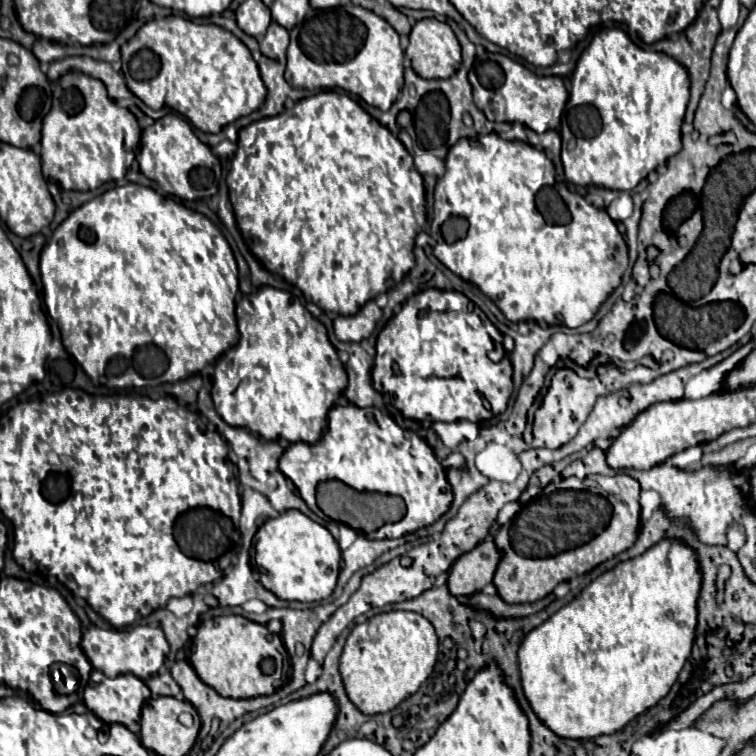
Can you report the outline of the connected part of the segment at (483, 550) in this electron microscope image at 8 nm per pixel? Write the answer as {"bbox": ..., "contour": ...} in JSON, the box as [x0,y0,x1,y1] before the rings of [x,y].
{"bbox":[448,540,502,596],"contour":[[[492,540],[480,542],[476,548],[460,556],[448,574],[448,588],[454,596],[472,596],[492,582],[502,550]]]}

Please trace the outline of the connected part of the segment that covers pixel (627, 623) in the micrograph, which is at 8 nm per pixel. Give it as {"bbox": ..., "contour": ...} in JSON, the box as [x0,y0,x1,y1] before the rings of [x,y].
{"bbox":[518,538,702,740],"contour":[[[672,538],[660,540],[658,544],[648,548],[648,552],[644,552],[642,556],[636,556],[636,558],[626,560],[626,562],[620,562],[616,568],[612,568],[612,570],[604,572],[602,576],[598,576],[570,604],[566,604],[556,614],[552,614],[544,624],[534,628],[524,638],[524,642],[522,642],[520,650],[518,650],[522,688],[526,692],[528,702],[532,704],[536,716],[540,716],[540,720],[544,724],[548,724],[548,728],[552,728],[552,732],[556,732],[558,736],[582,740],[582,738],[594,738],[594,736],[600,736],[600,734],[612,734],[616,730],[622,730],[640,712],[644,712],[646,708],[656,706],[658,700],[664,698],[670,692],[670,688],[676,682],[676,678],[678,678],[686,658],[690,656],[690,650],[692,650],[692,644],[694,644],[694,632],[696,632],[700,586],[702,586],[702,572],[700,572],[700,560],[696,556],[696,550],[692,546],[688,546],[686,542],[672,540]]]}

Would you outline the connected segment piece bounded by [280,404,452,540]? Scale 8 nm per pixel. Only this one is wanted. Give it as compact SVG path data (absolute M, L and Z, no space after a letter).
M354 404L347 406L334 406L328 414L328 426L322 434L322 438L316 444L300 444L294 442L290 448L284 450L280 458L280 472L288 476L302 500L308 504L312 512L320 514L320 508L314 502L314 490L320 480L342 480L348 486L362 490L362 492L386 492L386 494L398 494L404 498L406 514L399 522L386 524L374 532L368 534L372 540L382 540L382 538L400 538L404 534L410 534L418 528L434 524L452 504L452 488L446 480L446 472L442 464L436 460L432 448L428 446L424 438L420 438L416 432L401 428L387 412L374 407L356 408Z

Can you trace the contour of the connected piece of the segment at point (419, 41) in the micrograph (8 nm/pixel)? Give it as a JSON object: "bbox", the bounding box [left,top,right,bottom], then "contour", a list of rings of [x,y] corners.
{"bbox":[406,18,460,78],"contour":[[[422,18],[410,32],[410,44],[406,56],[412,60],[412,68],[422,78],[448,78],[458,70],[458,60],[450,50],[460,50],[460,44],[452,28],[436,18]]]}

